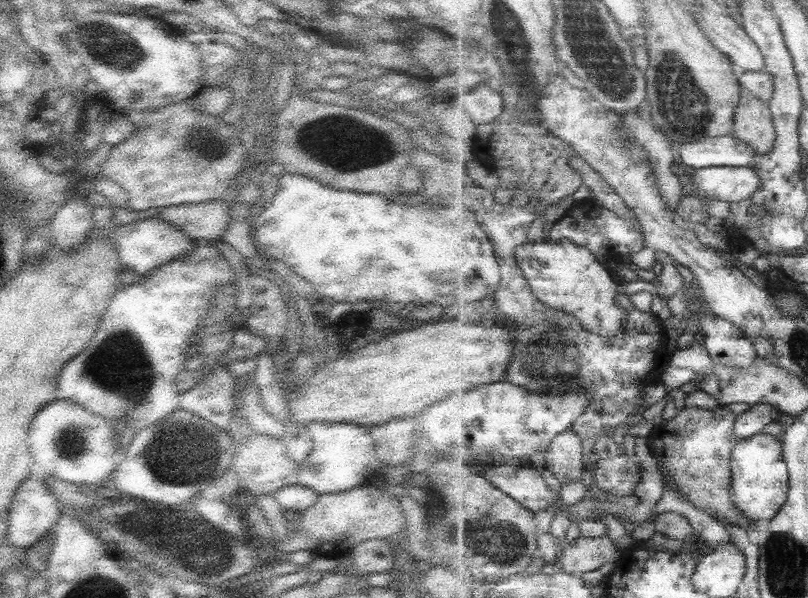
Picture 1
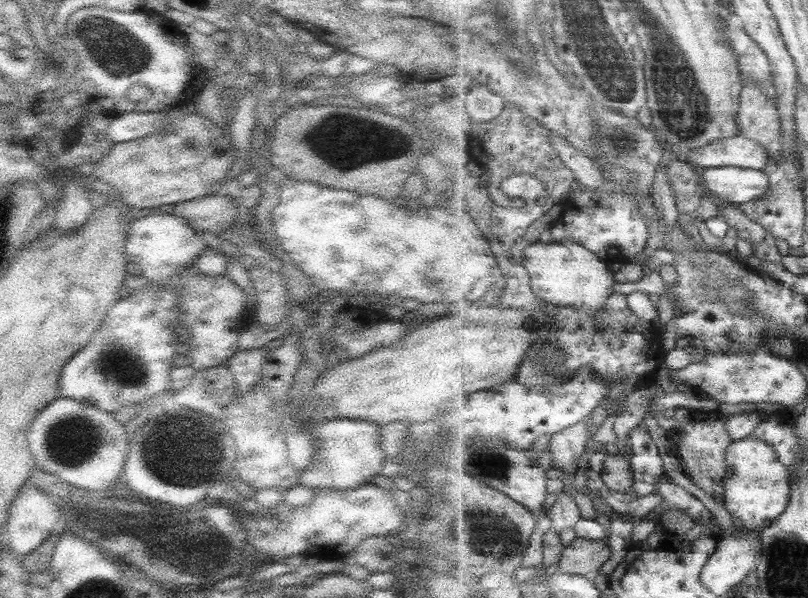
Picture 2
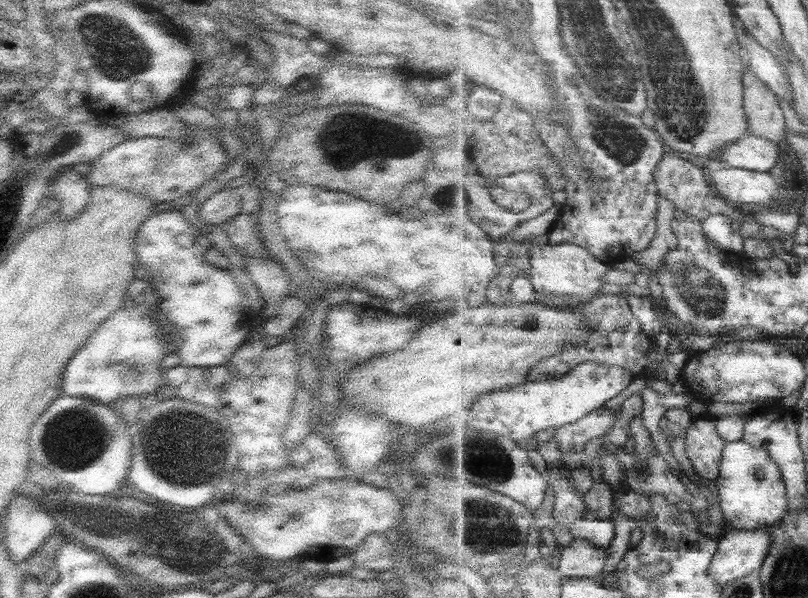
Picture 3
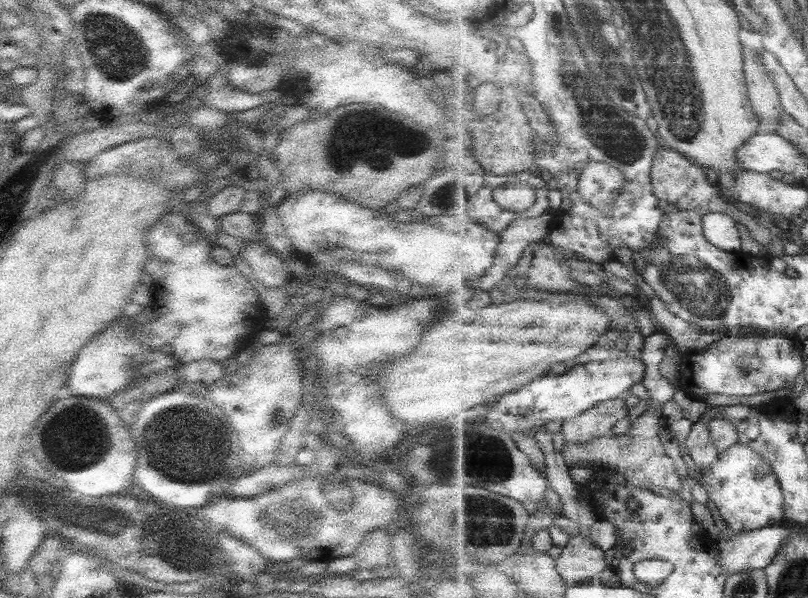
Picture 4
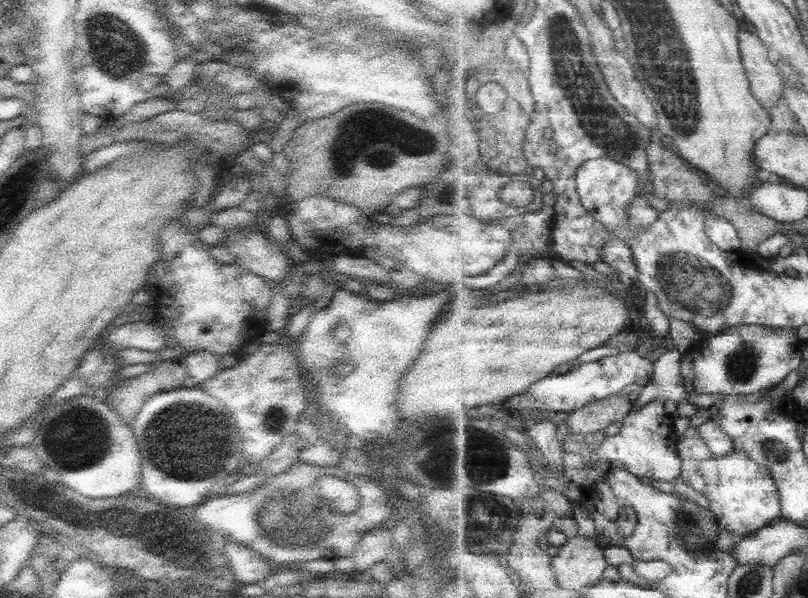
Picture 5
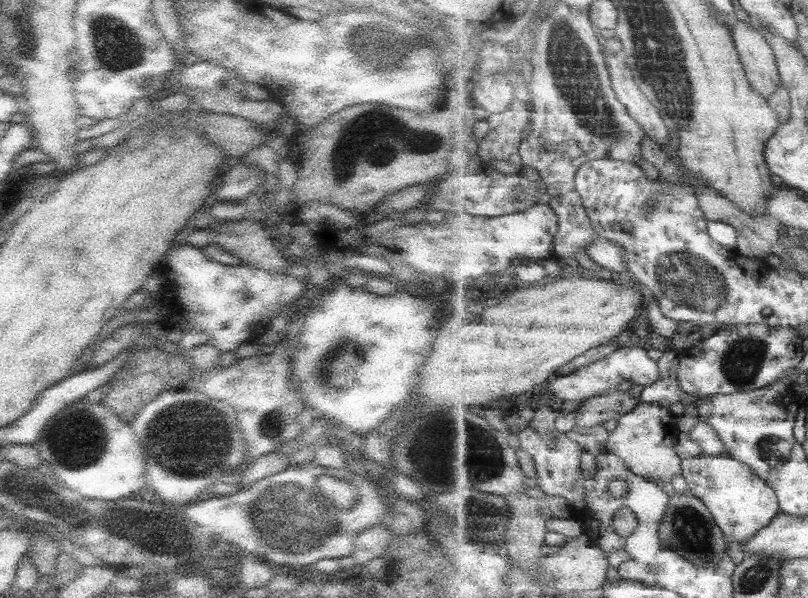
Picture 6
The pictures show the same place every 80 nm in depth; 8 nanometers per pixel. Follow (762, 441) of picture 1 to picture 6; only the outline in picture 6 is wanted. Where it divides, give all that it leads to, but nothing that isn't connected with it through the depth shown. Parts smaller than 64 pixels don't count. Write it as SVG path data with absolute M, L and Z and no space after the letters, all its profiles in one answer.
M703 454L700 457L686 458L682 461L682 476L689 490L709 509L717 526L723 531L726 541L747 543L782 512L775 489L769 486L766 480L759 478L748 464L739 462L733 457Z

